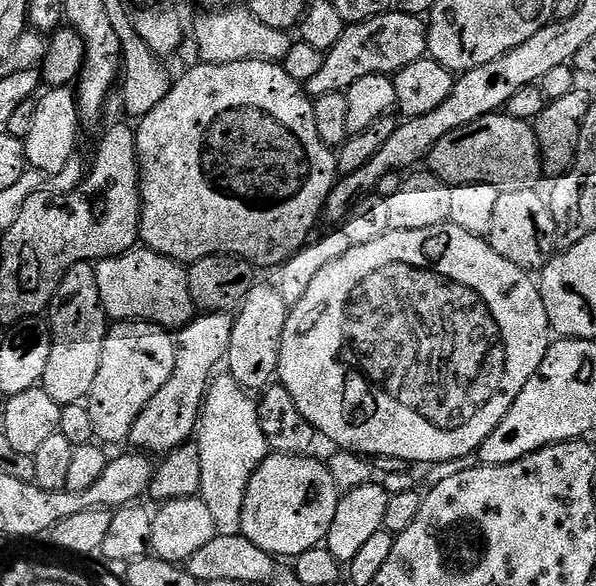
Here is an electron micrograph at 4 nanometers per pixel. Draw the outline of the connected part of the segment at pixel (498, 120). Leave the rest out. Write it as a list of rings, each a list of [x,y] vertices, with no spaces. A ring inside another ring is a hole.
[[[506,113],[486,115],[453,129],[453,133],[445,133],[427,154],[425,163],[432,175],[446,183],[484,183],[499,188],[500,192],[534,188],[539,175],[544,174],[534,126],[526,119],[515,119]]]

